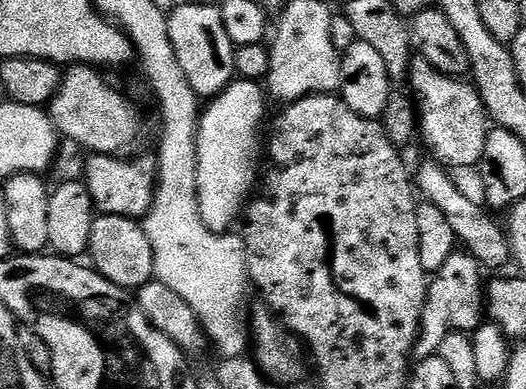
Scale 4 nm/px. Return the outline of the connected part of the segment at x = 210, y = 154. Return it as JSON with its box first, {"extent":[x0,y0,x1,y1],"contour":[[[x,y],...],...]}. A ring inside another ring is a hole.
{"extent":[196,79,266,233],"contour":[[[236,79],[224,89],[223,93],[211,98],[201,112],[199,131],[196,135],[199,214],[202,215],[202,223],[206,223],[206,227],[212,233],[229,232],[233,228],[231,225],[241,220],[247,201],[255,190],[262,167],[260,129],[266,113],[264,97],[266,98],[266,93],[259,82],[252,79]]]}

